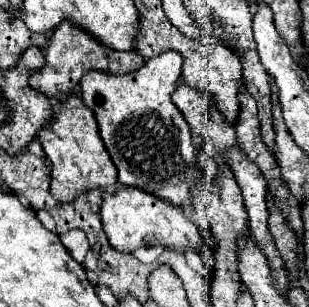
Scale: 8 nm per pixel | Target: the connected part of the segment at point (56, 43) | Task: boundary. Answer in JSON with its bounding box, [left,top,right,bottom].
[30,21,144,99]

